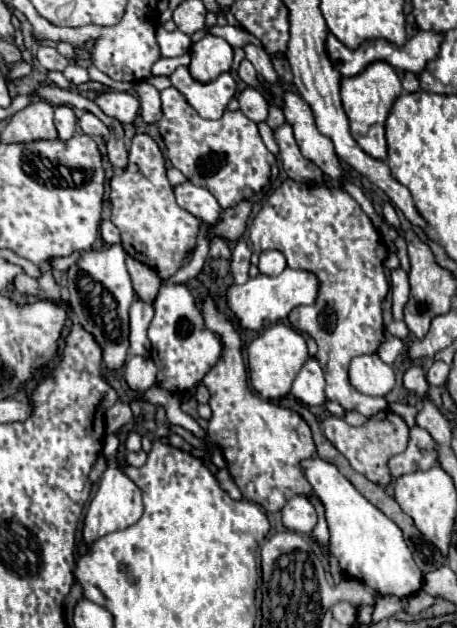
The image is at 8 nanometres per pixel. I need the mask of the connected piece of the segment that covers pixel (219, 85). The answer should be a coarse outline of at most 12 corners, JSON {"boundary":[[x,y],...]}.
{"boundary":[[187,66],[171,74],[171,84],[201,118],[217,120],[235,96],[227,72],[199,82]]}

